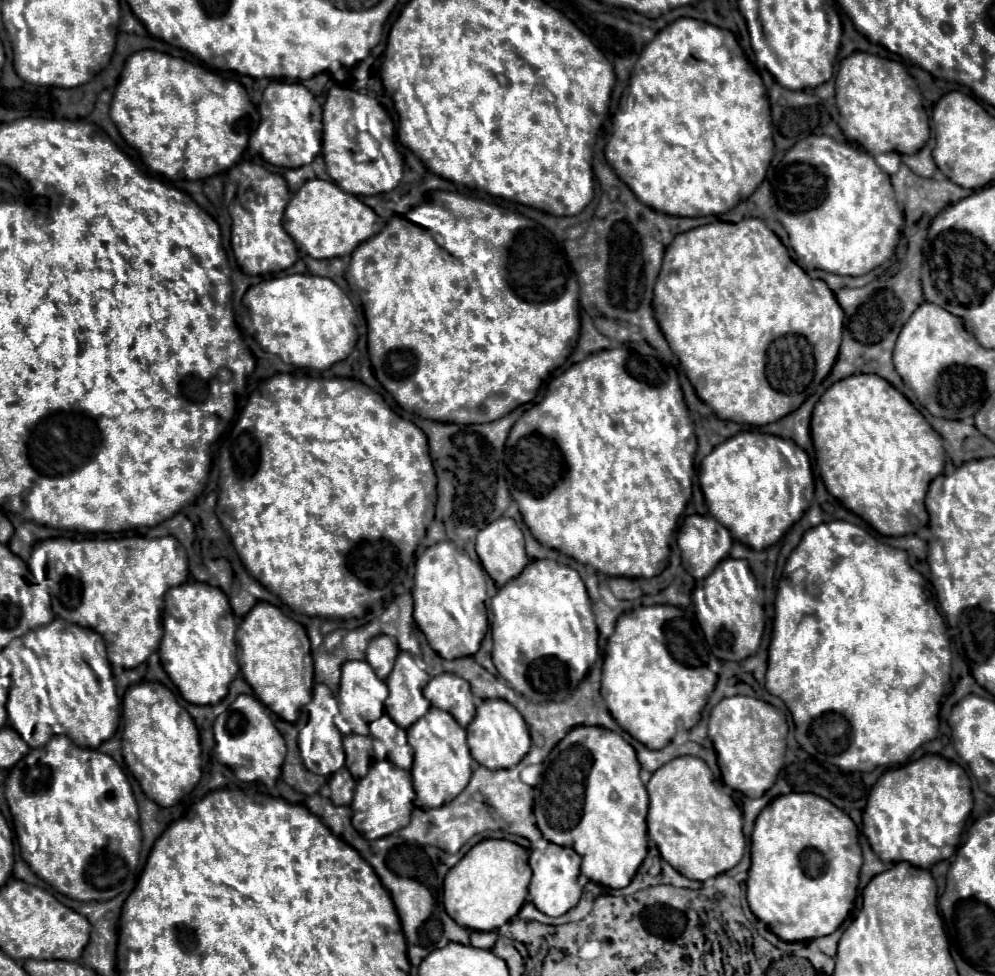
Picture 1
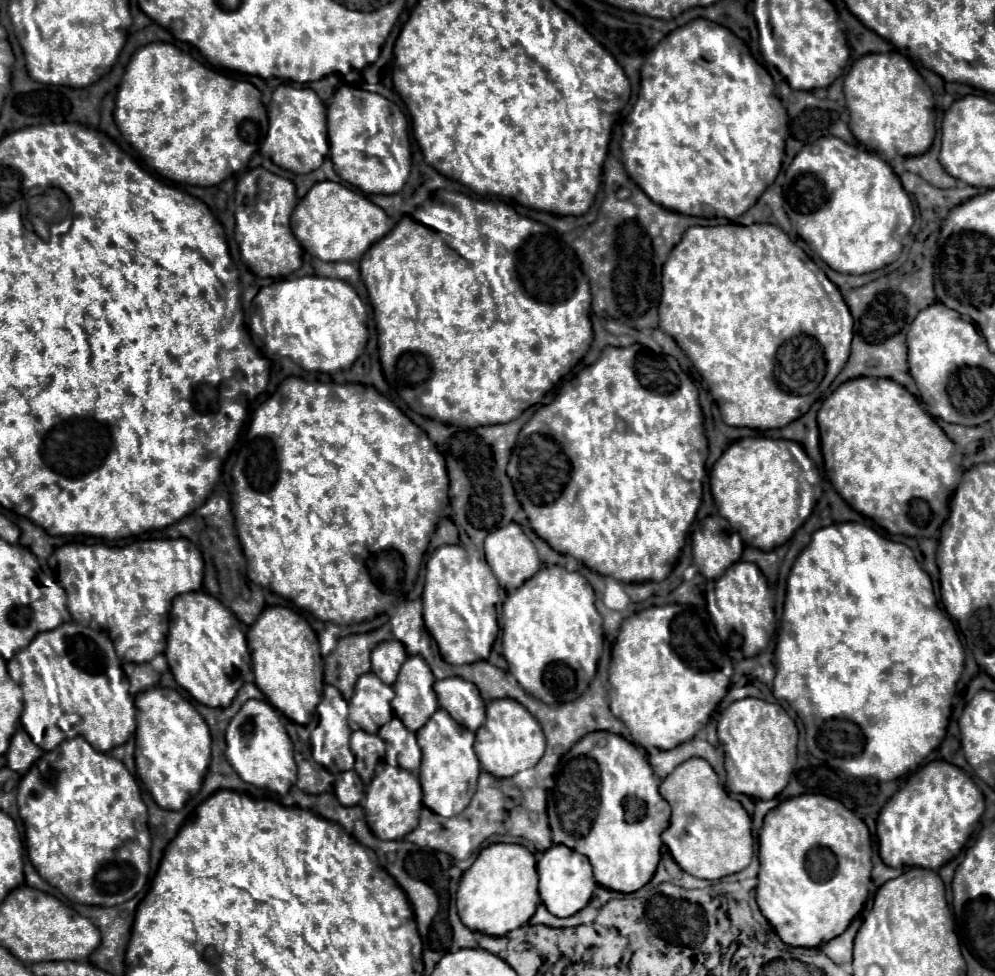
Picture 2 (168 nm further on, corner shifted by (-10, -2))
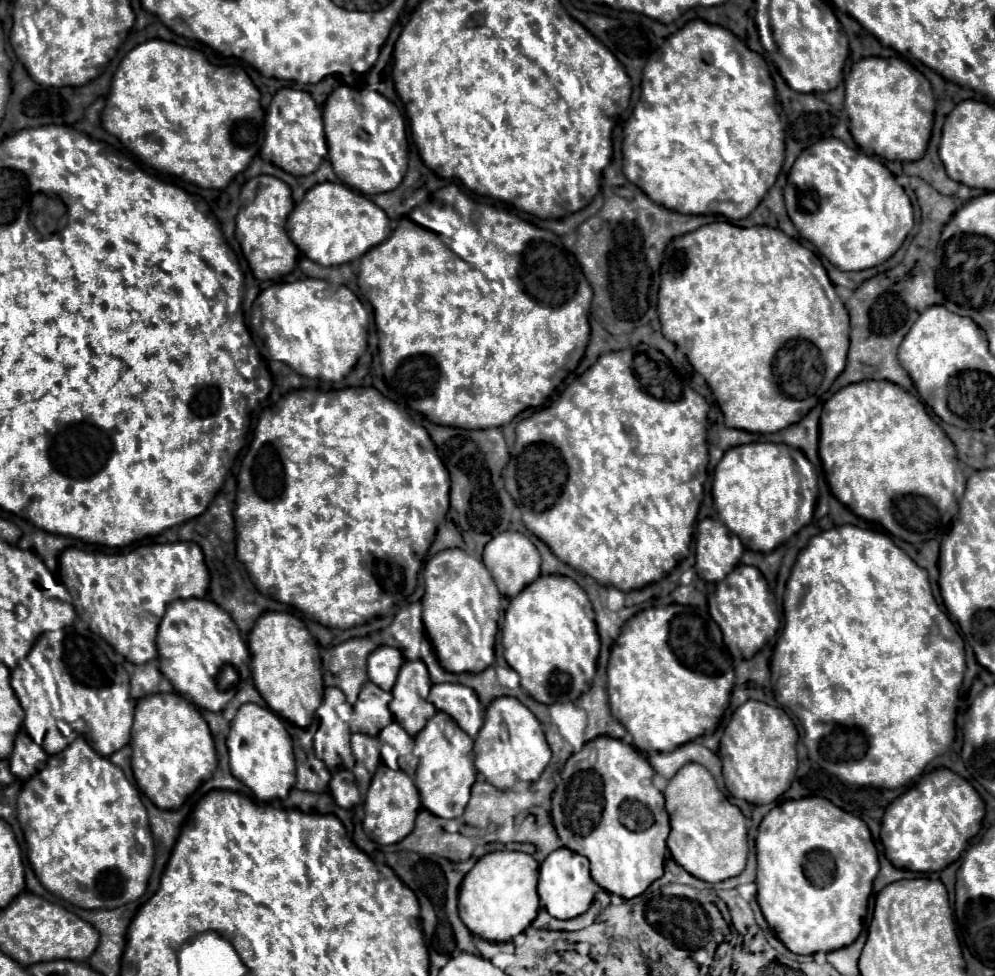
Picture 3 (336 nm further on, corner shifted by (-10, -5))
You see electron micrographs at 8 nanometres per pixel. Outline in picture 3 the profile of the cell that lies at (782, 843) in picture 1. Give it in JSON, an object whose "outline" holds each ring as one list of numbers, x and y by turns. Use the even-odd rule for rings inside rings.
{"outline":[[824,797,778,803,760,823,757,902,776,937,800,955,850,945,866,915,872,881,880,869,866,823]]}

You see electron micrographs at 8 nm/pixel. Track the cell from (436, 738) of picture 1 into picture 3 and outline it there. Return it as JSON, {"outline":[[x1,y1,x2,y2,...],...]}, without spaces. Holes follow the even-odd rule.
{"outline":[[438,711,428,725,416,735,414,753,418,757,416,769,416,787,420,791,422,807,442,819,454,819,464,813,464,807,470,799,470,787,476,781,476,767,472,755,474,741,468,737,452,717]]}

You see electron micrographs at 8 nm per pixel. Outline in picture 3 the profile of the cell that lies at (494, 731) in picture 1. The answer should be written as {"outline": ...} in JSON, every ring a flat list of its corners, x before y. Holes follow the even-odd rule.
{"outline":[[498,697,486,709,486,719,474,741,474,763,478,773,496,789,510,789,516,779,536,781,550,761,550,747,546,743,542,725,516,697]]}

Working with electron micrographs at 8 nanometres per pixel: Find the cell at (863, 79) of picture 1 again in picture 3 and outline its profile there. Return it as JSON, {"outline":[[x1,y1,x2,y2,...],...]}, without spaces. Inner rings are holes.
{"outline":[[898,57,860,59,858,63,852,65,852,71,846,79,844,107,850,117,850,133,866,155,888,159,888,161,918,161,924,155,934,123,935,99,928,79,920,71,916,71,910,63]]}

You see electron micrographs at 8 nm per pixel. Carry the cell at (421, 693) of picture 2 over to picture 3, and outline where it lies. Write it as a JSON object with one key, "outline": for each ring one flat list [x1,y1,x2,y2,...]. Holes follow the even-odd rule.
{"outline":[[406,661,392,688,394,699,390,703,390,711,396,723,412,737,424,729,426,721,436,713,436,707,426,699,430,685,426,665,422,661]]}

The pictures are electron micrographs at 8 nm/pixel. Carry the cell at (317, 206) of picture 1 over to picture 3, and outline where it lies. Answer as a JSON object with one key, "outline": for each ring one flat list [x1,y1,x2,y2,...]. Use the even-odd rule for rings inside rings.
{"outline":[[320,183,314,185,304,195,302,203,294,207,286,229,301,254,314,263,342,265,360,259,368,249,382,243,390,235,390,221,376,203,358,191,342,183]]}

